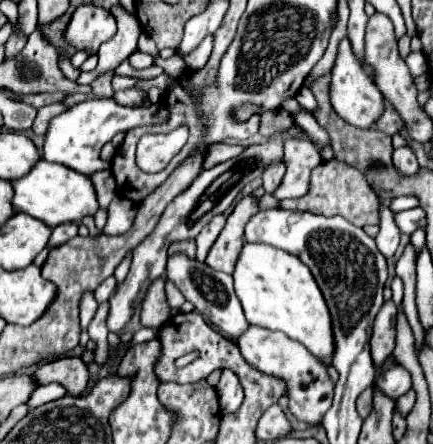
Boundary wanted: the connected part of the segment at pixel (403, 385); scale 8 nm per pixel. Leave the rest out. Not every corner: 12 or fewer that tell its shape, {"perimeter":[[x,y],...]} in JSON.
{"perimeter":[[403,366],[381,372],[373,386],[397,400],[411,388]]}

